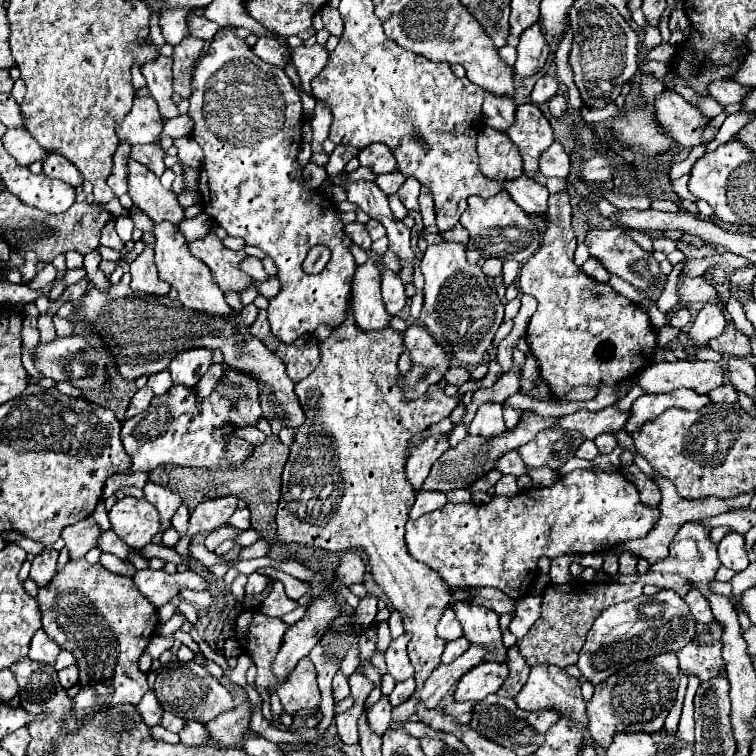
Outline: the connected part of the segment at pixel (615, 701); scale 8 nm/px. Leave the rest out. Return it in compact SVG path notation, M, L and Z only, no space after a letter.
M659 654L645 662L635 662L623 672L609 676L605 682L595 686L595 694L587 704L589 712L589 732L595 744L607 748L613 742L613 736L619 732L649 732L655 734L663 728L663 722L675 704L679 688L679 664L677 656Z

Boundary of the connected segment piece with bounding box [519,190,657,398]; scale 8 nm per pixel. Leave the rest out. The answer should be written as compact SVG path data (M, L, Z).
M561 190L557 194L549 196L549 210L547 210L547 230L545 240L537 254L529 258L521 266L519 276L519 288L523 294L533 296L537 304L537 312L531 316L531 322L527 326L527 342L531 346L531 352L537 356L541 366L541 378L549 384L551 394L555 398L565 396L569 390L577 386L599 386L599 384L617 384L627 378L635 378L653 364L653 348L657 346L655 330L649 322L649 316L645 310L641 310L635 302L627 300L625 296L617 294L609 284L593 282L589 276L581 272L573 264L573 252L577 248L577 240L571 228L571 204L569 204L569 192Z

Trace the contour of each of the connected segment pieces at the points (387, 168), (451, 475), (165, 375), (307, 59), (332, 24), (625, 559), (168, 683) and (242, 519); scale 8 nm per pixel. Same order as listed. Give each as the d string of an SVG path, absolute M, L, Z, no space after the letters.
M369 144L359 152L359 162L361 166L371 168L375 174L385 174L385 172L395 172L397 162L389 146L385 144Z
M523 412L519 424L513 430L505 430L503 436L497 438L481 438L481 436L465 436L455 448L449 448L431 468L429 476L425 478L425 482L421 484L419 490L437 490L437 492L451 492L457 488L469 488L473 482L477 482L479 478L483 478L489 470L495 468L497 458L501 458L503 454L517 450L519 446L531 442L541 430L551 428L557 422L557 418L541 418L533 412Z
M163 370L163 372L159 372L159 374L149 376L147 386L149 386L149 388L155 392L155 394L165 394L165 392L167 392L167 390L173 386L173 380L171 380L169 370Z
M321 44L301 46L301 48L293 50L293 64L295 65L297 74L299 74L301 90L305 94L313 96L313 92L311 92L311 80L325 67L328 58L329 52Z
M325 6L325 8L321 10L321 18L323 18L325 28L327 28L333 36L339 38L339 36L343 34L343 20L341 20L337 8L333 8L333 6Z
M621 554L619 558L619 574L635 574L635 566L637 566L637 558L633 554Z
M195 660L191 662L169 662L157 672L157 680L153 686L153 692L157 696L157 702L165 712L171 712L183 720L197 720L197 722L209 722L217 718L221 712L233 710L233 698L229 690L213 678L201 664Z
M249 508L237 510L237 512L229 518L229 526L237 528L237 530L247 530L247 528L251 528L251 524L249 524Z

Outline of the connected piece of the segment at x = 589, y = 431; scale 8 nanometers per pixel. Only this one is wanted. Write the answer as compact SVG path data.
M607 406L599 412L589 412L589 410L579 410L569 416L561 416L555 428L565 428L565 430L579 430L587 438L595 440L603 432L619 432L625 428L629 420L629 412L619 410L617 406Z

